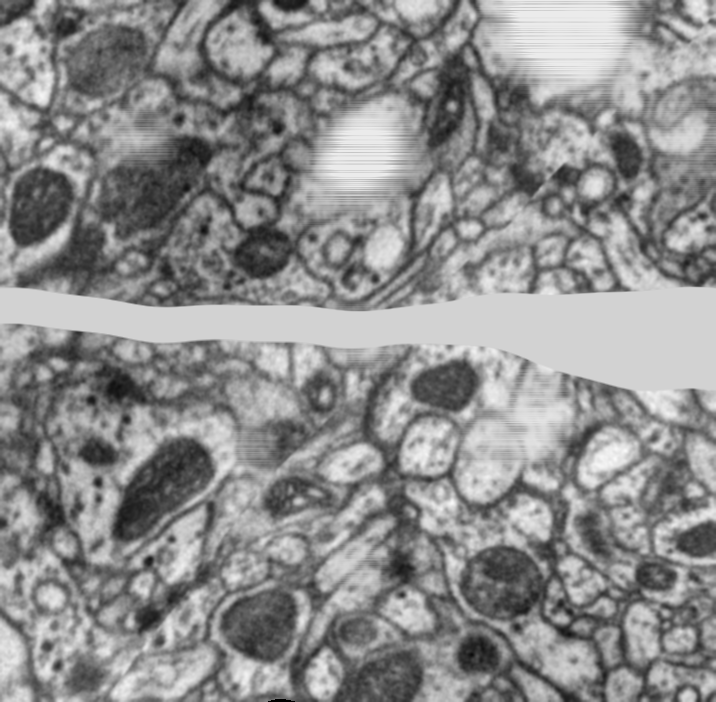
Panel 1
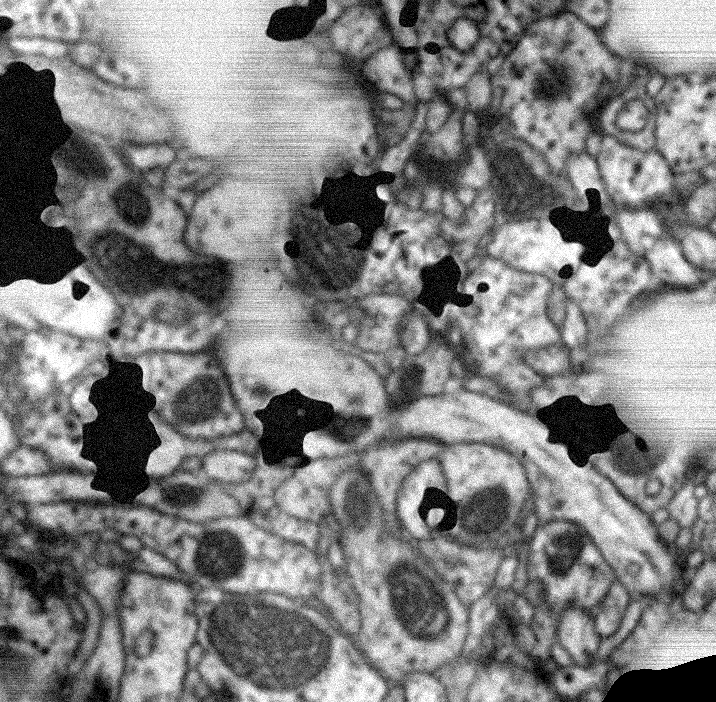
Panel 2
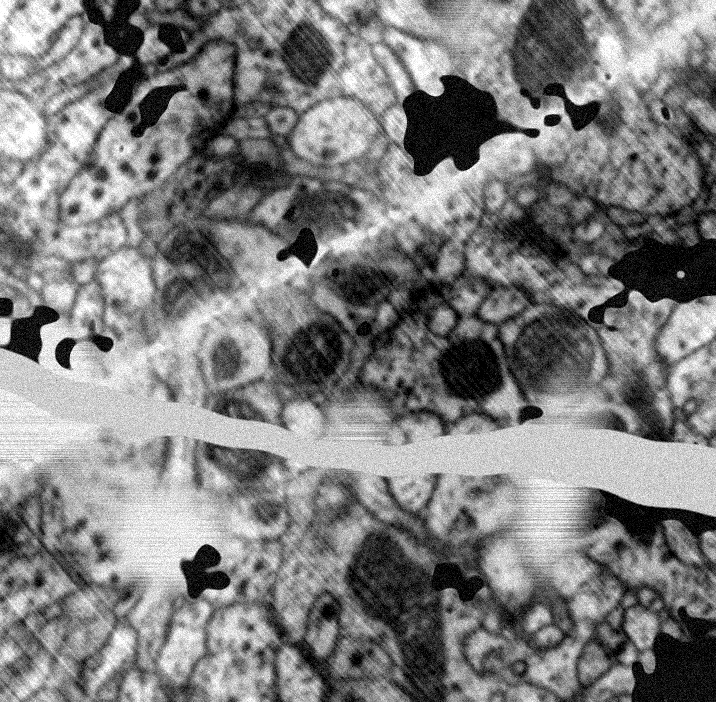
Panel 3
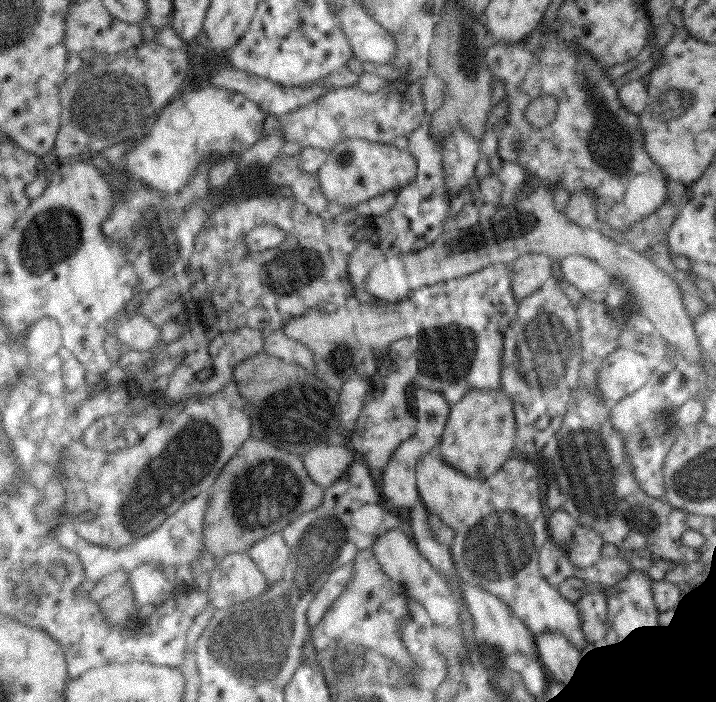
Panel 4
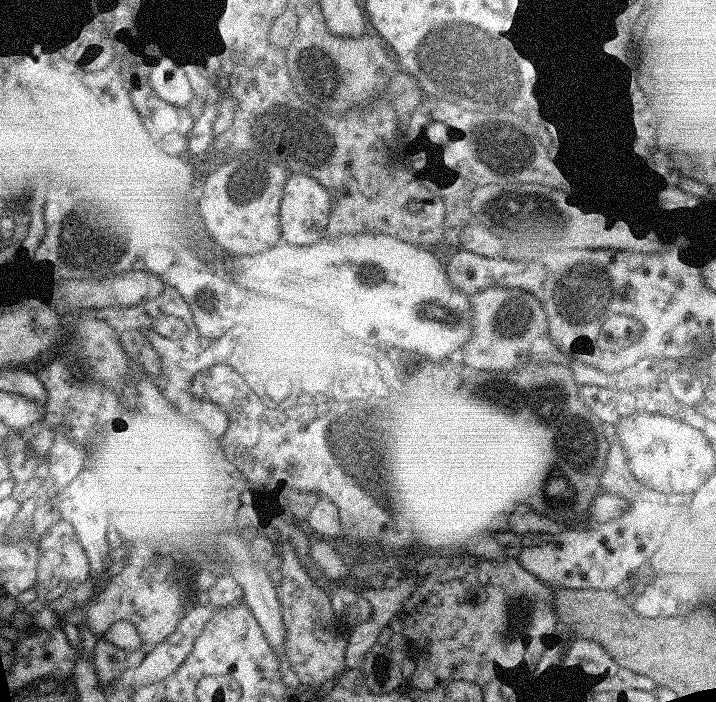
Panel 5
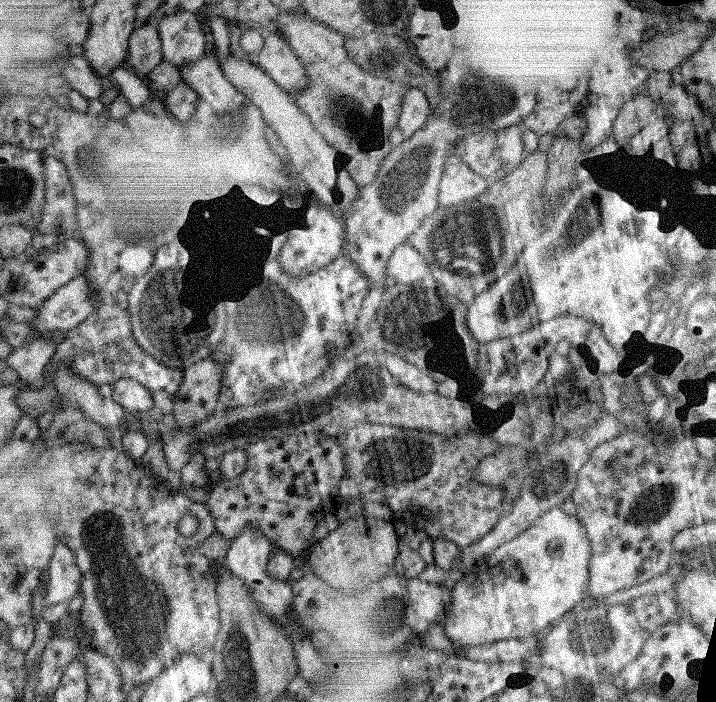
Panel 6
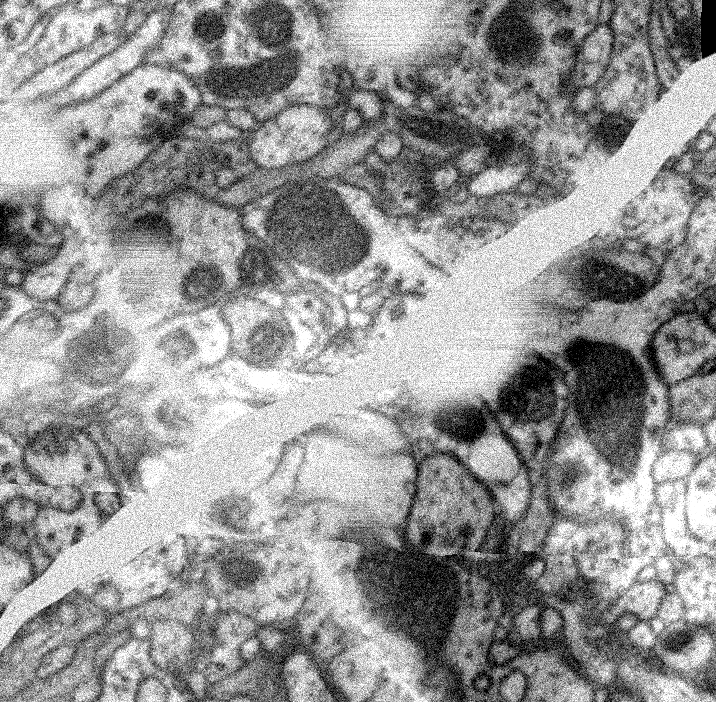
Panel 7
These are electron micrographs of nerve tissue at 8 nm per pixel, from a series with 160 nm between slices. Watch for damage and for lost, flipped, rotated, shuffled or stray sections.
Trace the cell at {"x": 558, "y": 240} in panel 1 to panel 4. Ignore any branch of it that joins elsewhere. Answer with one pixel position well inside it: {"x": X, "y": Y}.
{"x": 532, "y": 272}

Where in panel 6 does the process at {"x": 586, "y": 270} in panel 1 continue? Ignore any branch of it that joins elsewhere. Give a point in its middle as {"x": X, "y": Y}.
{"x": 128, "y": 394}

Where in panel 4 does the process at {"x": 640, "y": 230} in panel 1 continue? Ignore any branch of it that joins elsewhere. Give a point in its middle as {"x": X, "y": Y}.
{"x": 596, "y": 146}

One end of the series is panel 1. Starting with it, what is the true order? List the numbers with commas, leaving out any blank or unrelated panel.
1, 4, 6, 3, 7, 5, 2

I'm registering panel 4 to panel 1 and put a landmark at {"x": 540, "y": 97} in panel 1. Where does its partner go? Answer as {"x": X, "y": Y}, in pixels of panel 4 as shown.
{"x": 551, "y": 92}

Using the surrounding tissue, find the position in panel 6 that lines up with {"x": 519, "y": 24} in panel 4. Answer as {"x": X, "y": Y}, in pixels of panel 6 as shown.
{"x": 182, "y": 646}

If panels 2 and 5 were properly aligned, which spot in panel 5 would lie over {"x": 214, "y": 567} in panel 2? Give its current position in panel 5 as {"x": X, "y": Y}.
{"x": 524, "y": 151}

